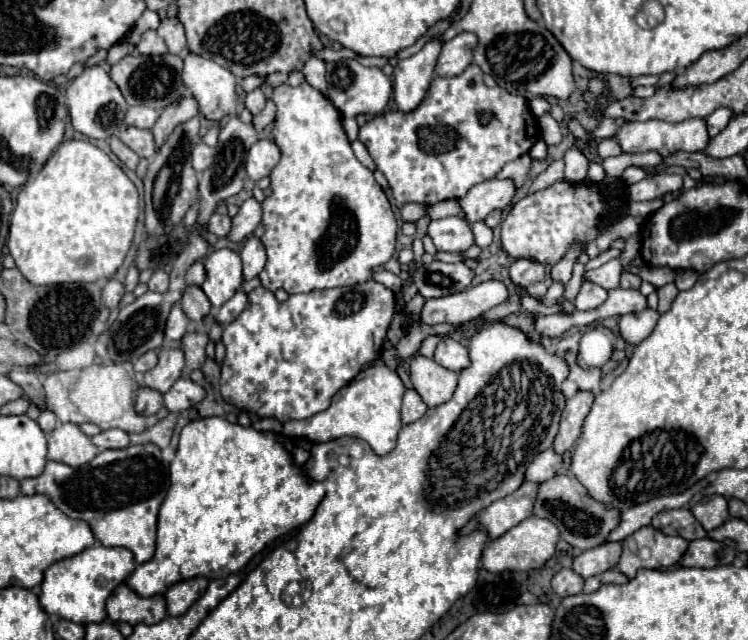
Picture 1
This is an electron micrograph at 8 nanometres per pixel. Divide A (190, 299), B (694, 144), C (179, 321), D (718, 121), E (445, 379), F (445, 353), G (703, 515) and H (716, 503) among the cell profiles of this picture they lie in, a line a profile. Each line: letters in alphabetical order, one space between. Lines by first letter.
A
B
C
D
E
F
G H

